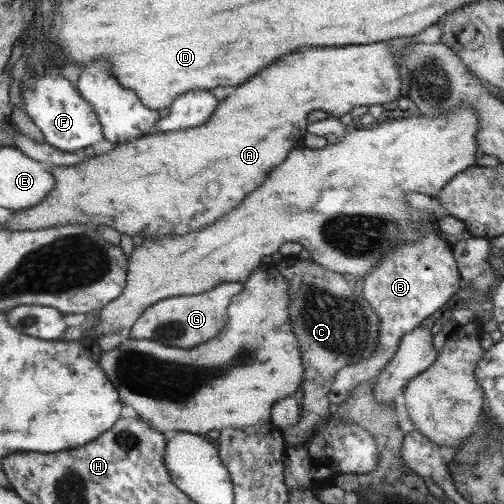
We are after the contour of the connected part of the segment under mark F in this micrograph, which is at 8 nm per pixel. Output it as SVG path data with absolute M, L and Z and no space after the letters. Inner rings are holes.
M43 72L32 77L29 74L25 88L21 88L23 108L42 132L44 142L57 150L70 153L81 148L88 151L91 144L104 139L94 110L75 90L67 79L61 76L51 79ZM32 82L35 82L35 85Z

